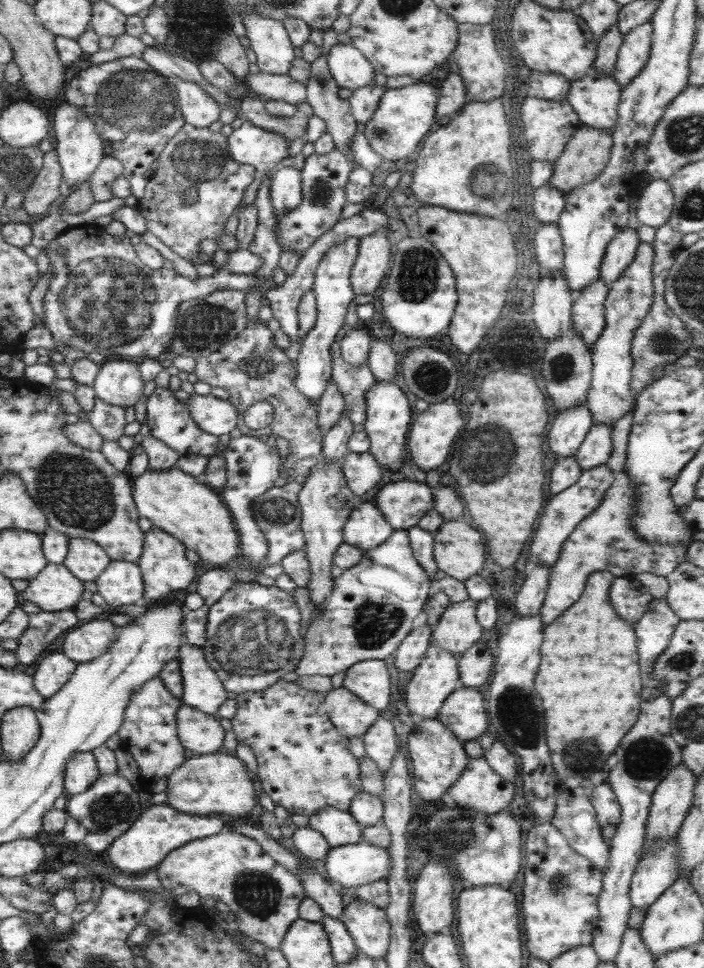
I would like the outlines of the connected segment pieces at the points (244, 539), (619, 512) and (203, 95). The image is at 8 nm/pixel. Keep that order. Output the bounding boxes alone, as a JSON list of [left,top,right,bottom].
[[221,435,283,565],[539,409,686,626],[171,78,220,128]]

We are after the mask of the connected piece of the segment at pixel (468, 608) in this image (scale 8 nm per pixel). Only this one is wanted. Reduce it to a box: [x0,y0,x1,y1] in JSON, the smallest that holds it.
[431,599,482,657]

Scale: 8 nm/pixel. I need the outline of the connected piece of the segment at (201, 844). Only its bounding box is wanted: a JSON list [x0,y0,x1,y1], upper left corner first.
[153,828,304,950]

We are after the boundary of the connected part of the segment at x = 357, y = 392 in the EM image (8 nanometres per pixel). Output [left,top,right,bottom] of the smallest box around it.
[330,342,376,424]

